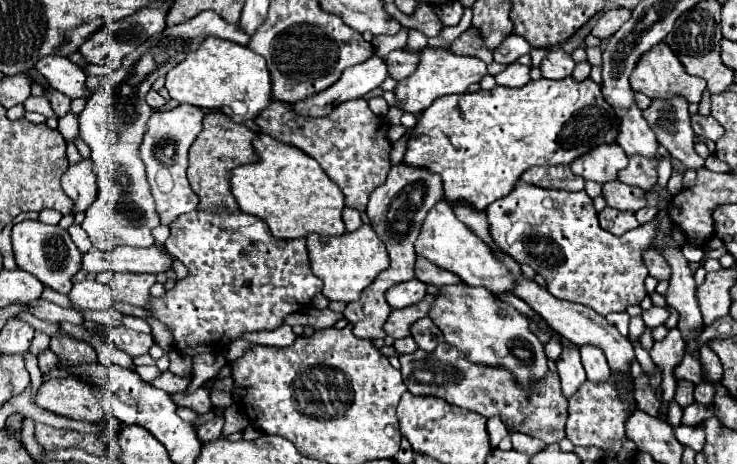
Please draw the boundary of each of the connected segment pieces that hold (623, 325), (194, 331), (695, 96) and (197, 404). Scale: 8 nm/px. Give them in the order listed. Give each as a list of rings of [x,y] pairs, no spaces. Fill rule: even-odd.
[[[610,313],[606,316],[606,320],[609,324],[615,326],[623,336],[627,336],[629,320],[628,313]]]
[[[194,210],[194,212],[186,212],[182,216],[178,216],[178,220],[174,220],[174,224],[170,224],[170,238],[166,240],[164,248],[168,250],[170,256],[176,256],[176,260],[180,260],[188,270],[190,270],[190,276],[186,280],[178,280],[176,282],[176,288],[166,292],[162,298],[152,298],[150,302],[150,314],[154,318],[160,318],[174,334],[174,340],[176,340],[176,350],[180,350],[182,354],[188,354],[188,356],[198,356],[198,354],[204,354],[204,352],[216,352],[218,348],[222,348],[224,344],[230,342],[230,338],[238,340],[240,334],[244,332],[256,332],[256,330],[274,330],[282,324],[282,320],[292,314],[292,312],[300,312],[304,308],[308,308],[310,300],[314,298],[314,294],[318,294],[322,290],[322,280],[318,280],[312,272],[310,272],[310,262],[308,262],[308,248],[306,248],[306,238],[294,238],[294,240],[278,240],[270,234],[268,226],[258,218],[258,216],[250,216],[250,214],[244,214],[244,212],[200,212],[200,210]]]
[[[660,42],[656,44],[650,52],[646,52],[642,56],[642,60],[638,62],[638,66],[634,68],[632,76],[630,76],[630,88],[634,92],[642,92],[648,98],[660,98],[660,100],[670,100],[672,96],[682,96],[686,98],[690,104],[698,104],[702,98],[702,92],[706,88],[706,82],[700,80],[698,76],[690,76],[684,72],[680,60],[674,56],[674,52],[668,48],[668,44]]]
[[[200,386],[198,390],[190,392],[190,394],[174,394],[172,400],[178,404],[178,406],[184,406],[184,408],[190,408],[198,414],[206,414],[212,410],[212,402],[208,398],[208,390],[204,386]]]

